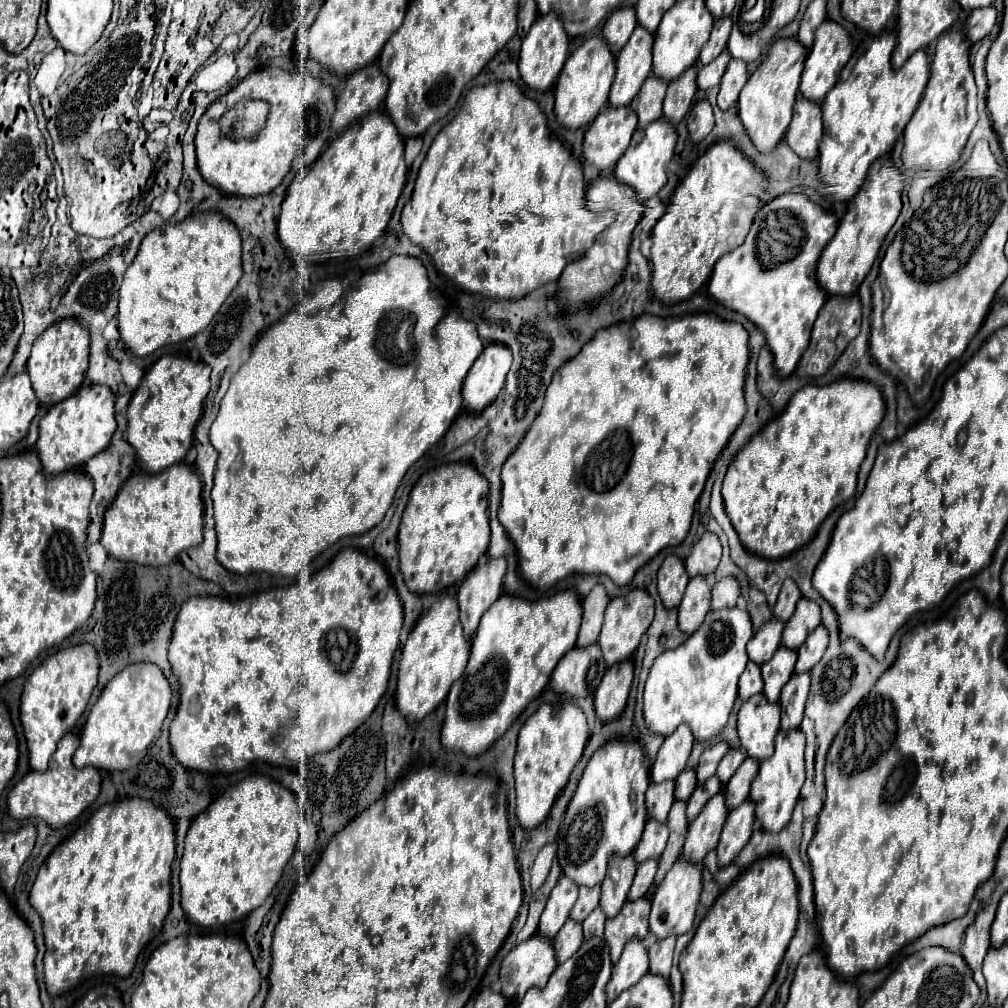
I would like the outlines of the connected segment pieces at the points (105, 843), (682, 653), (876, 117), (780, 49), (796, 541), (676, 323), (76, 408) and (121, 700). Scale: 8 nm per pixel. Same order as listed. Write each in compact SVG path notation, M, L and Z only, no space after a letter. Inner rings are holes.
M124 798L112 804L104 804L100 810L92 814L92 818L86 822L86 826L78 828L72 835L67 837L62 844L54 848L54 852L46 858L44 866L40 866L38 876L34 880L34 886L30 890L30 904L40 914L44 924L44 974L46 974L46 986L50 996L60 996L68 992L72 986L76 986L82 978L94 976L94 974L114 974L114 976L128 976L136 964L136 958L140 950L160 932L162 922L170 910L170 870L174 862L174 822L172 818L154 802L144 798Z
M734 606L708 612L704 624L684 644L662 652L654 660L644 688L644 720L648 730L658 736L670 736L680 724L688 724L700 742L718 736L738 696L738 678L748 662L746 644L750 638L750 614Z
M892 32L864 42L848 60L846 68L842 68L838 82L822 102L824 136L820 142L818 174L820 182L838 194L838 200L852 200L864 184L870 164L894 148L928 84L928 54L918 50L900 70L894 70L890 64L894 46L896 34Z
M796 38L778 40L770 48L766 60L748 78L744 90L740 92L738 116L752 144L758 148L758 152L772 152L774 144L778 144L778 140L784 138L786 128L792 120L792 108L794 108L796 94L798 94L800 74L802 74L806 56L808 56L808 50Z
M842 378L826 386L800 388L790 398L786 410L750 438L728 466L722 484L726 514L748 552L776 560L806 546L814 538L822 520L838 504L854 496L860 464L866 458L870 438L882 422L884 412L886 404L878 386L866 380Z
M646 314L632 324L616 324L600 330L588 344L584 344L578 356L558 368L552 376L550 388L546 390L540 414L526 432L522 444L518 444L518 448L510 454L510 460L502 466L502 500L498 518L518 550L518 568L522 578L526 578L534 588L542 588L552 586L570 574L606 574L618 586L626 586L634 578L636 570L652 560L660 550L678 546L690 530L696 500L704 490L704 482L714 466L714 460L746 414L746 364L748 332L742 324L726 322L716 314L688 314L680 318L658 318Z
M82 386L70 398L54 404L40 420L40 436L36 440L36 454L42 460L42 468L54 476L70 468L84 466L86 460L102 452L116 430L114 420L114 394L106 386Z
M140 662L126 666L106 684L100 698L92 706L82 728L80 746L72 758L74 764L78 768L94 766L108 772L128 770L130 766L136 766L146 756L152 742L160 736L162 722L168 714L170 698L170 684L156 664Z

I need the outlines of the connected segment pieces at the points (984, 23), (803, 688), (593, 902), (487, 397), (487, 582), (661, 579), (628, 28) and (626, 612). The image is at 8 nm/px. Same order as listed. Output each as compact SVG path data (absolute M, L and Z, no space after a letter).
M994 6L976 8L976 10L970 12L970 16L964 20L962 32L966 34L966 40L978 42L978 40L982 40L986 34L990 34L994 22L996 22L996 10L994 10Z
M806 672L792 674L788 684L784 684L780 696L780 708L784 706L784 714L780 722L782 730L794 730L800 726L804 716L804 704L808 698L808 688L810 688L810 676Z
M580 886L580 896L570 912L570 918L582 922L588 918L588 914L598 906L598 900L600 900L600 886L594 886L594 888L586 888L586 886Z
M488 344L484 352L478 356L474 366L470 368L468 376L464 378L464 388L462 388L462 398L464 398L464 408L468 412L482 412L486 406L490 406L500 390L504 388L506 374L512 366L512 352L504 344Z
M504 558L486 560L478 564L462 582L458 590L458 608L466 640L472 638L482 614L500 596L504 572L506 572Z
M674 554L666 556L658 570L658 592L666 608L676 608L680 604L688 580L690 576L684 570L684 562Z
M620 8L606 20L602 34L614 56L624 48L624 44L628 42L628 38L632 36L636 26L638 24L636 24L634 8Z
M636 588L636 590L628 592L626 596L618 596L618 598L610 600L610 604L606 608L600 640L598 640L598 646L602 648L602 656L606 656L608 666L632 658L632 654L636 652L636 648L642 640L642 634L648 630L652 618L654 618L654 598L642 588Z

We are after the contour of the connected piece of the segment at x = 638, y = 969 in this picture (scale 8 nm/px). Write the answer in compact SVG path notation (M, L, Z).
M632 940L626 944L620 962L612 970L612 978L606 984L606 998L612 1002L626 988L634 986L648 972L648 952L642 940Z

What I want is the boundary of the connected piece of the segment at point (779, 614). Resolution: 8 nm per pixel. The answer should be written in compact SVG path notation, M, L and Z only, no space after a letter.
M786 578L784 584L782 584L778 602L776 602L776 606L774 606L774 618L786 622L786 620L794 614L798 600L800 600L800 590L798 590L796 582L794 582L792 578Z

